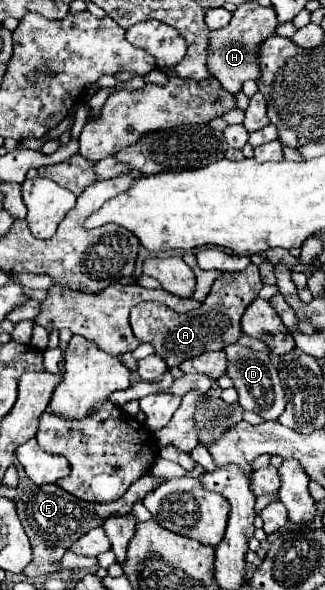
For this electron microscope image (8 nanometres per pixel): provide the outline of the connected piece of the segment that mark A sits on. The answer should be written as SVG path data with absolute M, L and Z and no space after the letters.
M250 263L244 271L238 273L224 271L214 281L206 301L192 313L180 315L162 303L146 301L138 303L132 309L130 325L138 341L150 343L156 349L156 355L160 355L168 363L168 367L178 367L182 361L196 357L204 351L220 351L222 347L236 343L236 339L242 335L240 317L246 311L246 307L258 297L260 289L262 281L258 275L258 267Z

